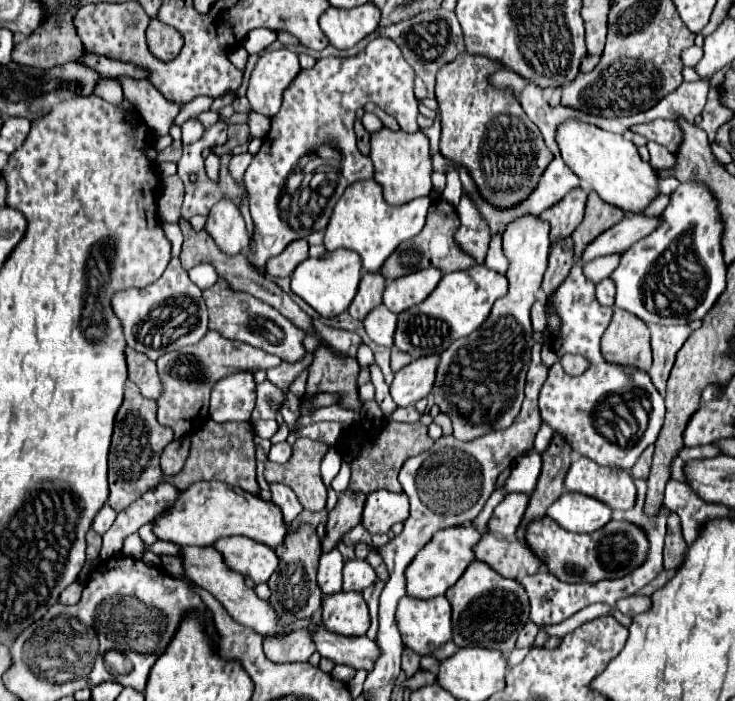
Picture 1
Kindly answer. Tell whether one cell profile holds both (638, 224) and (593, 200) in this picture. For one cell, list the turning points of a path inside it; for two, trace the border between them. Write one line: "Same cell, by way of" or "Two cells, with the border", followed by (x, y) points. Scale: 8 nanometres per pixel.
Two cells, with the border (580, 264), (584, 250), (594, 240), (597, 240), (598, 236), (601, 236), (604, 232), (618, 224), (620, 220), (623, 220), (626, 214)

